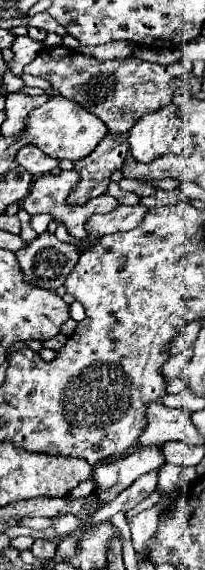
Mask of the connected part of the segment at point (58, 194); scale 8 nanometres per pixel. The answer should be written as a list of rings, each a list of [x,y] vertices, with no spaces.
[[[60,172],[60,174],[44,174],[40,178],[36,178],[32,182],[32,188],[28,192],[28,196],[22,200],[22,208],[28,212],[28,214],[40,214],[40,212],[46,212],[46,214],[52,214],[58,222],[64,222],[68,226],[68,232],[74,236],[74,238],[84,238],[86,236],[86,230],[84,230],[84,222],[96,214],[96,212],[112,212],[116,206],[118,206],[118,200],[114,200],[110,194],[102,194],[98,198],[92,198],[88,204],[84,206],[66,206],[66,196],[68,192],[76,186],[78,182],[78,172]]]

